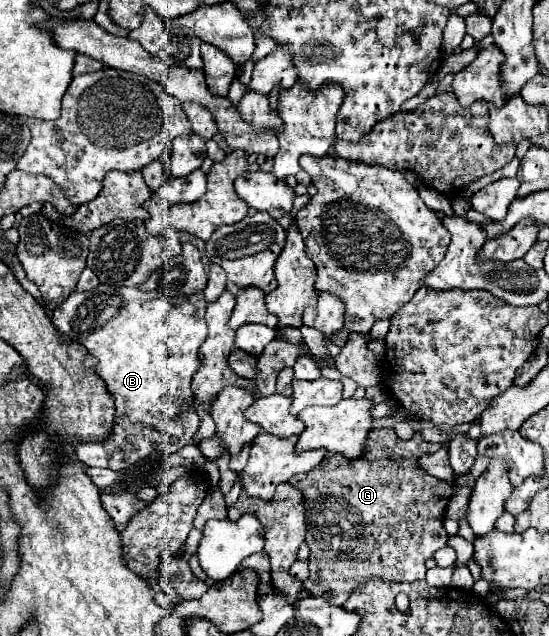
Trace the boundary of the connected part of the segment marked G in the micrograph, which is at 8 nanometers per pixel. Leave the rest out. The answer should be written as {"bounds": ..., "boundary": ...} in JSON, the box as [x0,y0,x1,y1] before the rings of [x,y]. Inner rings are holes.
{"bounds":[290,427,452,605],"boundary":[[[390,427],[372,429],[364,453],[358,459],[328,455],[328,459],[316,469],[290,479],[290,483],[302,491],[306,501],[306,543],[312,553],[308,559],[310,577],[308,583],[302,583],[302,589],[310,593],[310,597],[326,597],[332,605],[342,605],[350,597],[352,589],[362,585],[368,577],[384,577],[386,581],[396,583],[424,579],[426,559],[434,557],[448,539],[444,529],[444,511],[452,497],[452,487],[446,481],[428,475],[418,463],[422,455],[436,453],[438,449],[442,449],[442,445],[426,443],[418,433],[404,441]],[[336,553],[342,553],[342,563],[338,567]]]}

